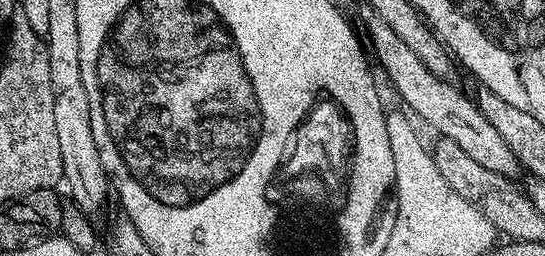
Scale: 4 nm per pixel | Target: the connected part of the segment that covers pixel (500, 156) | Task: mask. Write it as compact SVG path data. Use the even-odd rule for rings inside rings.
M370 18L366 28L370 31L369 47L372 52L374 47L379 66L386 71L386 76L390 79L391 86L398 91L399 98L407 104L405 107L419 121L422 119L424 123L431 124L439 132L437 135L441 139L456 142L456 146L460 146L460 150L464 150L464 154L469 154L475 162L480 162L480 166L496 170L496 174L501 176L517 177L520 163L516 154L512 152L508 142L500 138L500 133L492 126L492 122L484 118L484 114L471 97L469 100L460 89L453 88L450 80L442 80L432 74L432 70L424 66L424 62L392 32L392 26L388 26L388 22Z

